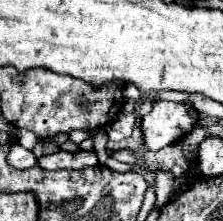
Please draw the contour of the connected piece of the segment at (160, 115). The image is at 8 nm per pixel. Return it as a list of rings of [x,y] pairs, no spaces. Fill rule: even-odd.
[[[157,100],[153,110],[141,118],[143,146],[157,152],[193,130],[193,118],[183,104]]]

